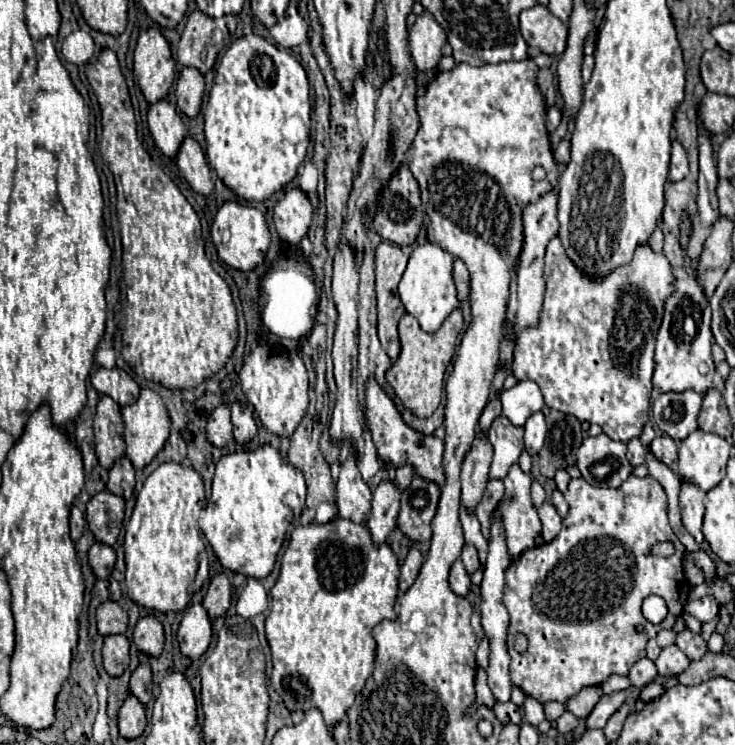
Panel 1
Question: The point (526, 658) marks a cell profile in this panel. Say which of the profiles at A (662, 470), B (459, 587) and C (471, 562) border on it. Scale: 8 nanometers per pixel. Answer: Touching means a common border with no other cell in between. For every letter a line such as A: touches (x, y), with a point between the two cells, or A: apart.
A: touches (667, 510)
B: apart
C: apart

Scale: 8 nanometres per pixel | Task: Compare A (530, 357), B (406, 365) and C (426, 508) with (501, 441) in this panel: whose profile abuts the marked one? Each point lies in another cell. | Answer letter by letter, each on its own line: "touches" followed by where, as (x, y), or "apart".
A: apart
B: apart
C: apart

